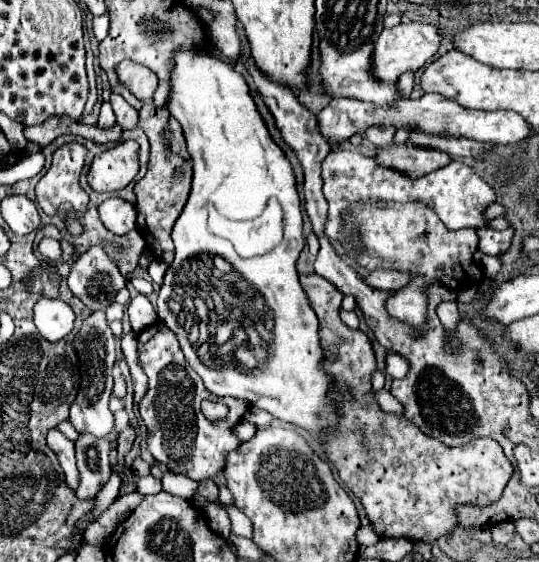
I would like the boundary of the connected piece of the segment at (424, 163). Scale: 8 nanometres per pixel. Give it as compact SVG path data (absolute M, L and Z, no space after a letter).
M389 146L377 152L377 162L385 168L397 168L405 176L425 176L449 162L449 154L439 150L421 150L407 146Z

